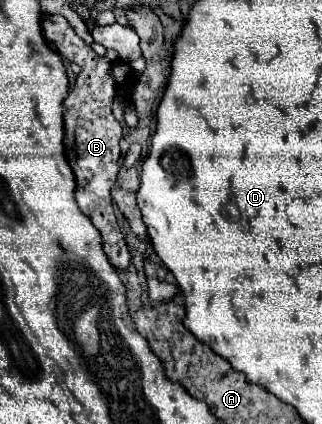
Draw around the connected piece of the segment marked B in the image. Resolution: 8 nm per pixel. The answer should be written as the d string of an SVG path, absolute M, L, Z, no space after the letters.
M43 16L43 34L49 46L59 52L63 58L75 62L81 66L81 72L77 76L77 82L69 96L65 98L65 152L69 166L73 168L75 180L77 180L77 192L75 200L85 216L93 222L93 226L101 232L103 238L103 250L111 262L113 268L127 272L131 264L129 248L123 240L121 228L115 218L113 202L111 202L111 188L119 174L119 160L121 160L121 148L119 140L123 138L123 124L113 116L113 98L115 98L115 80L111 78L111 62L107 58L101 58L93 52L91 46L87 46L73 30L73 26L63 16Z

